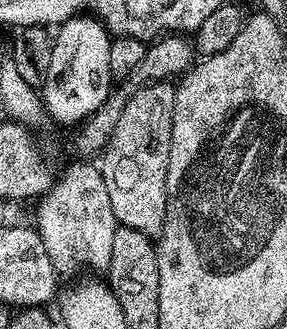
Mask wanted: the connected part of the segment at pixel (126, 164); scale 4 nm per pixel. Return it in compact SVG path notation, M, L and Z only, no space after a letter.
M158 78L155 84L146 84L126 96L124 110L100 156L117 223L147 234L161 233L166 217L166 167L172 142L175 85L162 80Z

